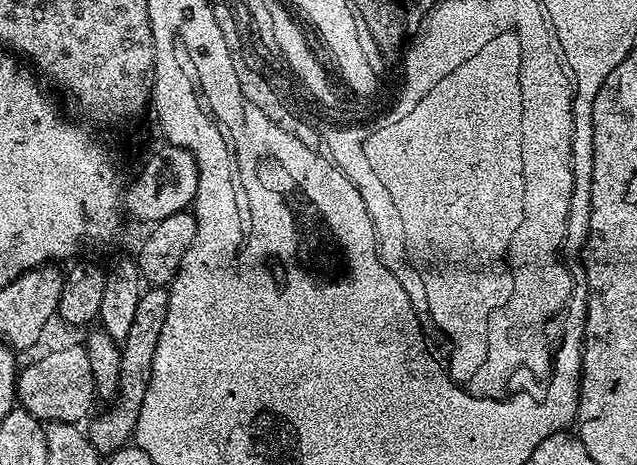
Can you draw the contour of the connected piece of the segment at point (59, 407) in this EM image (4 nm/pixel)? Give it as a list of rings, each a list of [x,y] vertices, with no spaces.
[[[84,346],[61,347],[35,360],[30,367],[22,366],[17,376],[16,402],[37,419],[80,424],[94,410],[95,404],[91,363]]]

